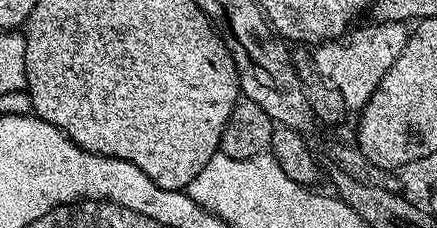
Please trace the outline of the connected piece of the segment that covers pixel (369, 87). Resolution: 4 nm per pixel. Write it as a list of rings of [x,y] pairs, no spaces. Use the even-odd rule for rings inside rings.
[[[370,22],[370,27],[350,30],[340,39],[330,39],[327,43],[316,44],[312,48],[313,60],[319,73],[343,97],[346,108],[360,109],[371,97],[379,81],[395,65],[399,53],[407,45],[410,28],[403,23]]]

